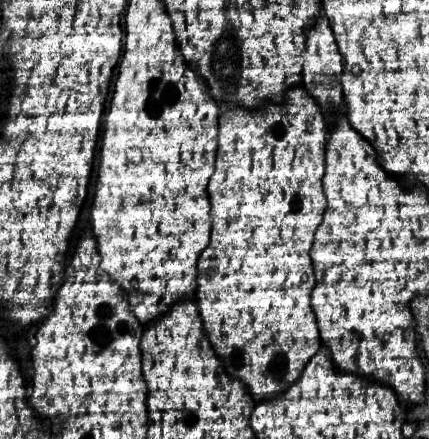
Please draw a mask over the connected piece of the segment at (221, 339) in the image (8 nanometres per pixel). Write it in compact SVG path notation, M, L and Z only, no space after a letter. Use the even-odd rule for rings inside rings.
M302 85L292 87L282 105L268 103L252 113L236 109L220 117L216 171L208 183L212 237L198 259L196 305L208 341L224 363L224 371L232 379L242 381L256 403L274 399L296 383L306 363L322 347L310 307L310 293L316 285L310 247L326 209L322 191L326 131L324 113Z

